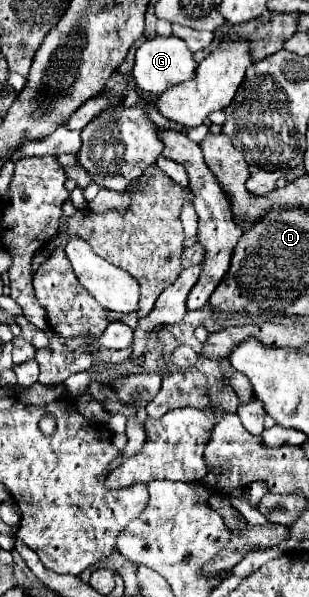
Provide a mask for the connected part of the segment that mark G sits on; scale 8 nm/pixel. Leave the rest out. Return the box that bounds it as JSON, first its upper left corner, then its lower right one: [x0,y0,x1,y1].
[133,35,197,95]

